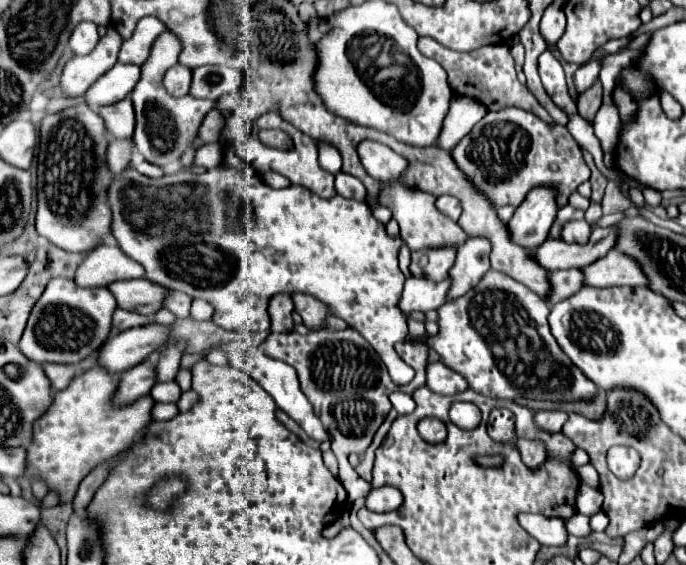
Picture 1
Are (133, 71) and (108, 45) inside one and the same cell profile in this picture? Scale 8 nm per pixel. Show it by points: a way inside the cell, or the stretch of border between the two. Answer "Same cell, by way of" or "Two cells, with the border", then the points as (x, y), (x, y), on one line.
Two cells, with the border (83, 97), (85, 92), (95, 83), (95, 80), (98, 80), (105, 72), (113, 68), (118, 61)

